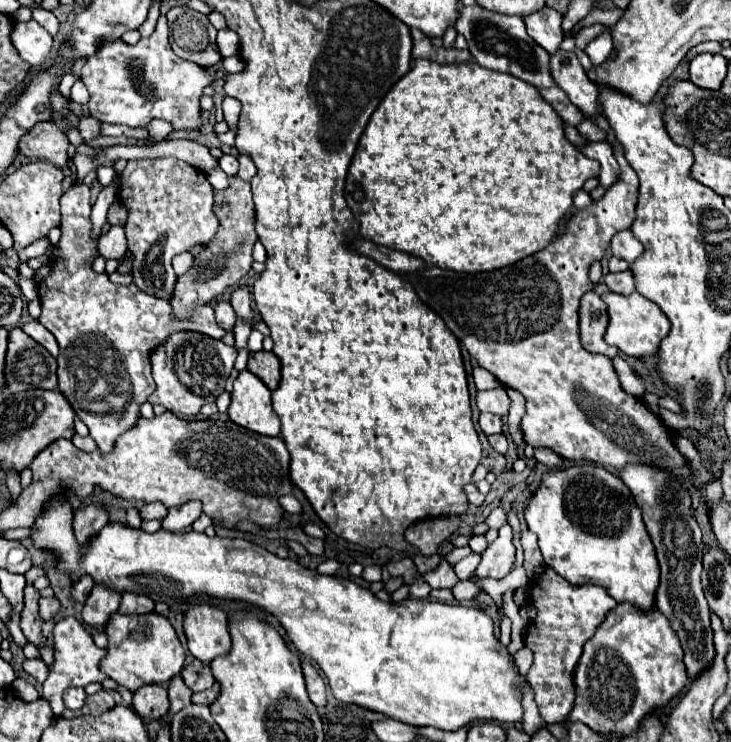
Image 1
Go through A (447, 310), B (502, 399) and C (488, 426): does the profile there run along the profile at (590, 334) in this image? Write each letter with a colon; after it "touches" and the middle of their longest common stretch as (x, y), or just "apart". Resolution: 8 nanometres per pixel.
A: touches (578, 330)
B: apart
C: apart

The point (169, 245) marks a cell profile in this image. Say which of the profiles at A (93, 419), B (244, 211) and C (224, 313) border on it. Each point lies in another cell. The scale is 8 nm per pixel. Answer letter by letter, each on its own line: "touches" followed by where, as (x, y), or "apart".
A: touches (149, 293)
B: touches (217, 221)
C: apart

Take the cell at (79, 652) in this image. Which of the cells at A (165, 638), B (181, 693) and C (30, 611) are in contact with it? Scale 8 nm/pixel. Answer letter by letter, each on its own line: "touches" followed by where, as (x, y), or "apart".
A: touches (99, 664)
B: apart
C: touches (53, 657)

